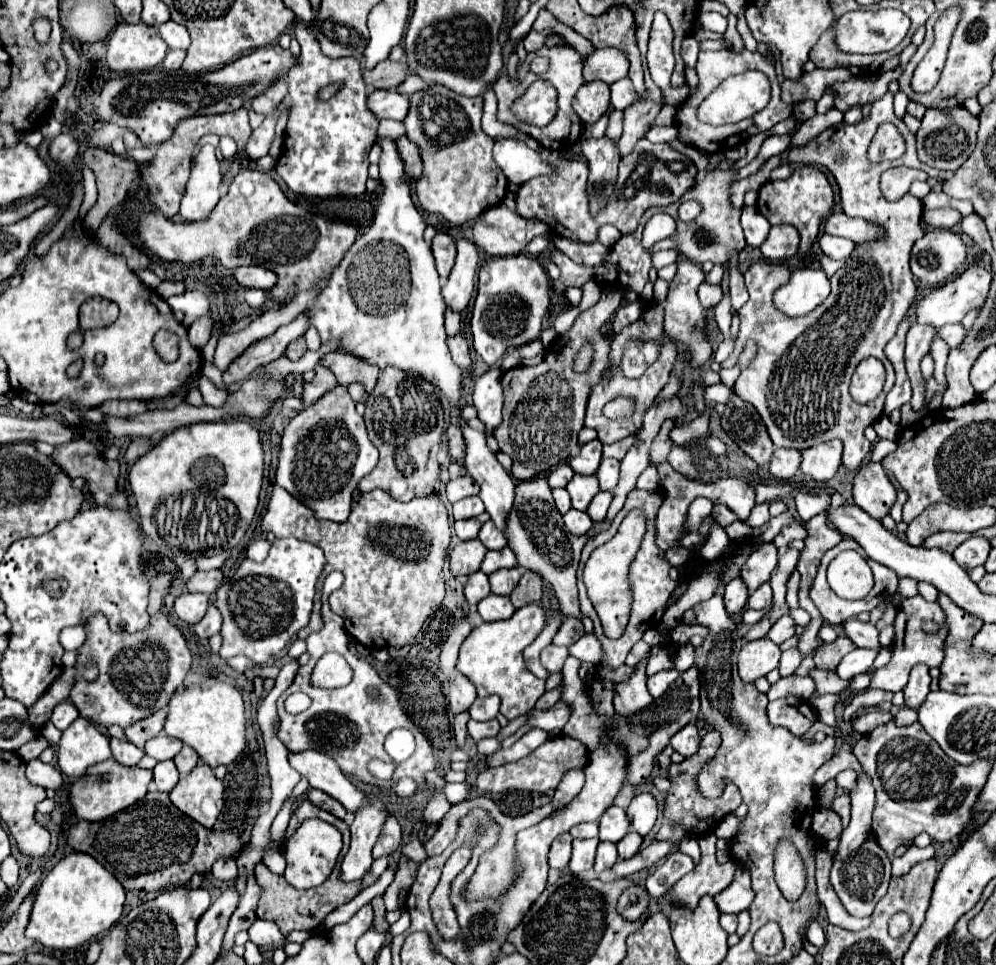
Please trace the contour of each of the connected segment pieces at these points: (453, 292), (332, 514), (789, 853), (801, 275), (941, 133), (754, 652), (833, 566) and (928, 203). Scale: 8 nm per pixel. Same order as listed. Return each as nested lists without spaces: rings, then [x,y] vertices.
[[[460,237],[456,241],[456,247],[458,247],[456,263],[452,267],[452,273],[446,281],[446,285],[442,287],[442,295],[448,303],[448,307],[452,311],[460,313],[470,303],[472,291],[474,291],[474,275],[476,275],[476,267],[478,267],[478,249],[466,237]]]
[[[336,383],[334,389],[324,393],[314,405],[300,411],[284,429],[282,435],[282,455],[276,471],[276,483],[284,487],[292,497],[302,501],[308,509],[312,509],[314,517],[330,519],[330,521],[346,521],[352,511],[352,495],[358,487],[360,479],[370,473],[378,463],[378,449],[368,437],[364,417],[360,417],[354,409],[354,401],[348,393],[348,387]]]
[[[788,841],[778,843],[774,873],[776,873],[776,883],[782,889],[784,897],[788,901],[796,901],[804,891],[806,871],[800,861],[800,855],[792,843],[788,843]]]
[[[822,269],[792,271],[788,283],[776,289],[774,307],[786,317],[800,317],[814,311],[830,293],[830,281]]]
[[[956,107],[952,111],[928,109],[916,133],[918,159],[940,171],[956,171],[974,151],[976,133],[978,133],[978,117],[970,115],[964,107]]]
[[[758,639],[742,647],[738,655],[738,671],[742,681],[754,683],[758,677],[764,677],[766,673],[776,669],[778,661],[780,647],[774,645],[770,639]]]
[[[847,550],[828,565],[828,585],[842,599],[864,599],[874,586],[874,578],[867,560]]]
[[[932,189],[924,199],[922,199],[924,207],[926,209],[938,209],[938,207],[948,207],[950,203],[950,197],[944,193],[944,191],[938,191],[938,189]]]

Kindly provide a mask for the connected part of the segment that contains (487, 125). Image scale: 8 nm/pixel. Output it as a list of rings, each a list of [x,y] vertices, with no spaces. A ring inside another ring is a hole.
[[[486,89],[484,97],[484,113],[482,113],[482,131],[490,137],[513,137],[517,134],[517,129],[511,125],[504,125],[496,121],[496,95],[492,89]]]

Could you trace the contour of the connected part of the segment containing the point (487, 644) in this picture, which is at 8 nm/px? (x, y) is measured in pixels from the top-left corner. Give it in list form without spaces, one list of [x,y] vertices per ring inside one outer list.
[[[532,603],[522,609],[516,609],[516,613],[506,621],[482,623],[464,639],[460,647],[456,669],[470,679],[470,683],[478,691],[478,697],[498,695],[502,699],[500,713],[506,715],[508,719],[516,719],[534,709],[534,703],[544,693],[544,681],[534,677],[526,669],[522,659],[522,649],[540,635],[544,625],[546,625],[546,609],[542,605]]]

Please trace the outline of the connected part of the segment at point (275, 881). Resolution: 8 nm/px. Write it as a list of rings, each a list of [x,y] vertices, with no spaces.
[[[338,859],[338,865],[334,867],[332,875],[322,885],[306,889],[306,891],[298,891],[286,883],[283,875],[272,875],[264,865],[258,865],[256,867],[256,881],[258,881],[258,885],[262,885],[262,897],[258,901],[256,915],[260,919],[274,921],[278,925],[278,929],[282,931],[282,935],[288,935],[296,929],[306,929],[306,931],[316,929],[330,911],[352,901],[362,889],[362,881],[344,883],[344,881],[338,881],[338,873],[340,873],[340,859]]]

